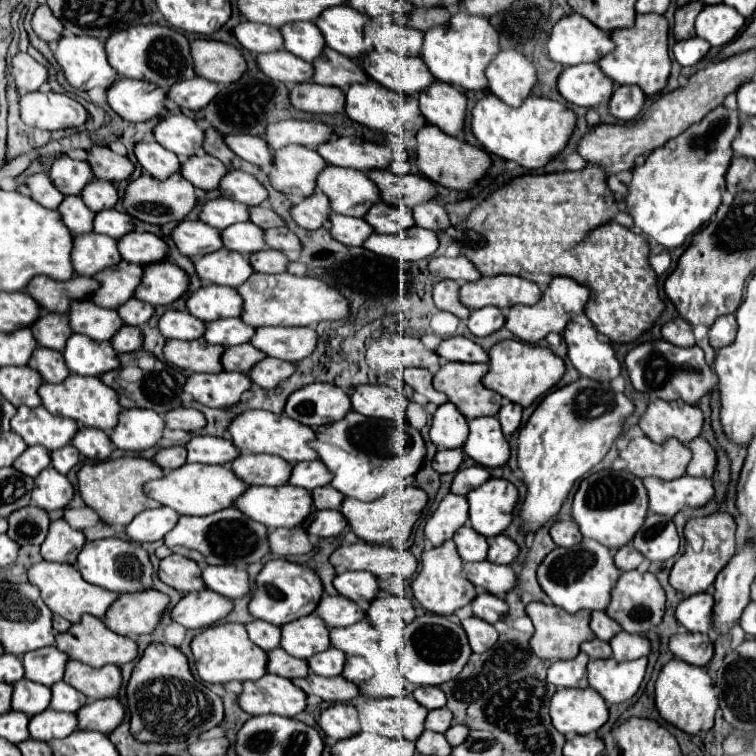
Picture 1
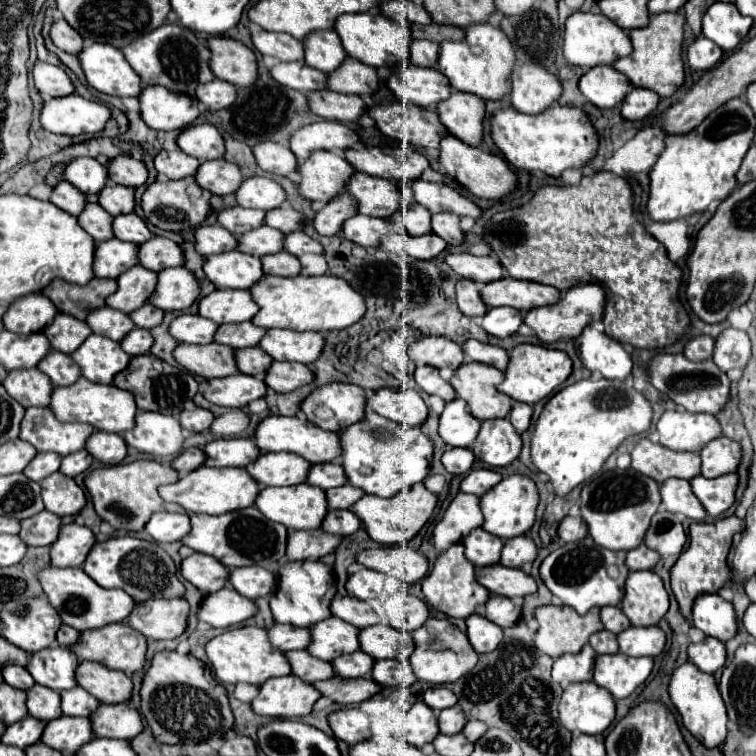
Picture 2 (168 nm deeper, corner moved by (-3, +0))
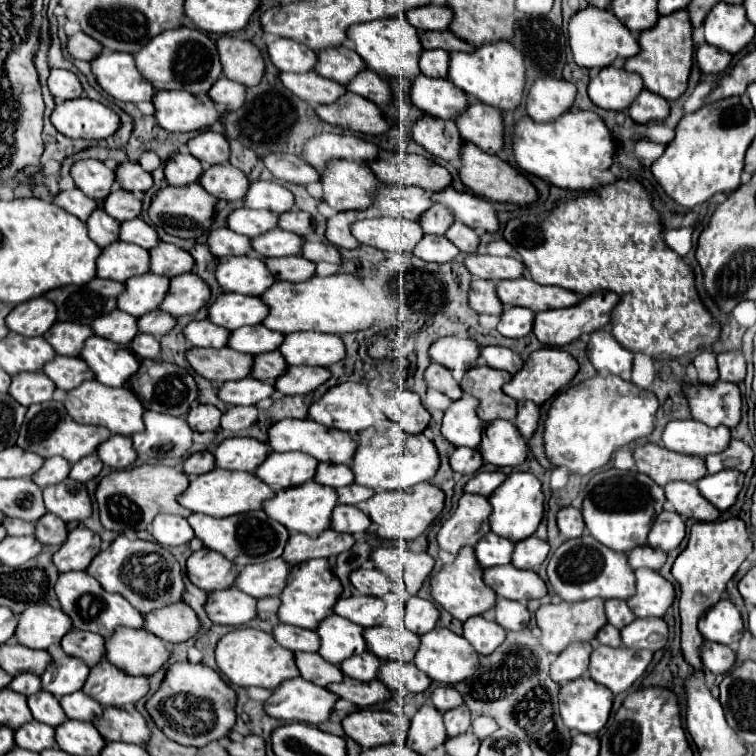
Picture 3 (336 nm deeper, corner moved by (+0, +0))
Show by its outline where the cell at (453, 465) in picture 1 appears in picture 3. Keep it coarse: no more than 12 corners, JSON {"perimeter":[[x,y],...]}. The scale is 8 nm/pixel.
{"perimeter":[[457,447],[451,469],[473,475],[483,459],[477,449]]}

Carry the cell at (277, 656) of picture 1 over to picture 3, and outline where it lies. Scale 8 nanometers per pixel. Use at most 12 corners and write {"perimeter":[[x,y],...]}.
{"perimeter":[[295,653],[299,675],[319,687],[343,681],[319,653]]}

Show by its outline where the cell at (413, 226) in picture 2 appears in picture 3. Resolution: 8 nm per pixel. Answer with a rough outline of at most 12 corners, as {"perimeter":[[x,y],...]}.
{"perimeter":[[433,205],[419,217],[423,233],[443,235],[455,219]]}

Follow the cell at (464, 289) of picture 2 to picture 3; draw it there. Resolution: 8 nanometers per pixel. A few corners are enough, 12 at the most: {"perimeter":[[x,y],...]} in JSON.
{"perimeter":[[473,279],[469,307],[475,313],[501,315],[495,281]]}

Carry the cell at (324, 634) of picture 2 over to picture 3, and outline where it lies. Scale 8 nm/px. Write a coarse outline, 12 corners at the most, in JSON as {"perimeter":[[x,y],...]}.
{"perimeter":[[329,615],[317,625],[325,661],[367,651],[363,627]]}

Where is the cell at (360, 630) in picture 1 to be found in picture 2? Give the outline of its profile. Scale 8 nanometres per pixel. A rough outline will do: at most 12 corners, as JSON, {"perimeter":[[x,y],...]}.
{"perimeter":[[388,625],[360,631],[360,649],[374,659],[410,658],[408,631]]}

